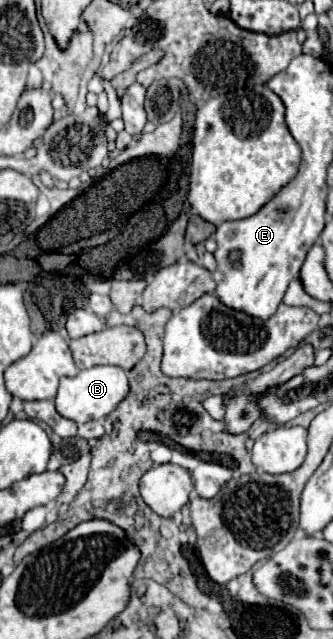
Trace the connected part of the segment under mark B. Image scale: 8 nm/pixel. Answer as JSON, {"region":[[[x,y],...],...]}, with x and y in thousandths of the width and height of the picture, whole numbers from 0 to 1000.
{"region":[[[276,574],[276,577],[234,577],[228,590],[186,590],[174,618],[168,618],[168,640],[186,653],[216,656],[222,662],[258,662],[270,656],[306,656],[336,646],[354,631],[390,615],[378,581],[360,574]]]}

